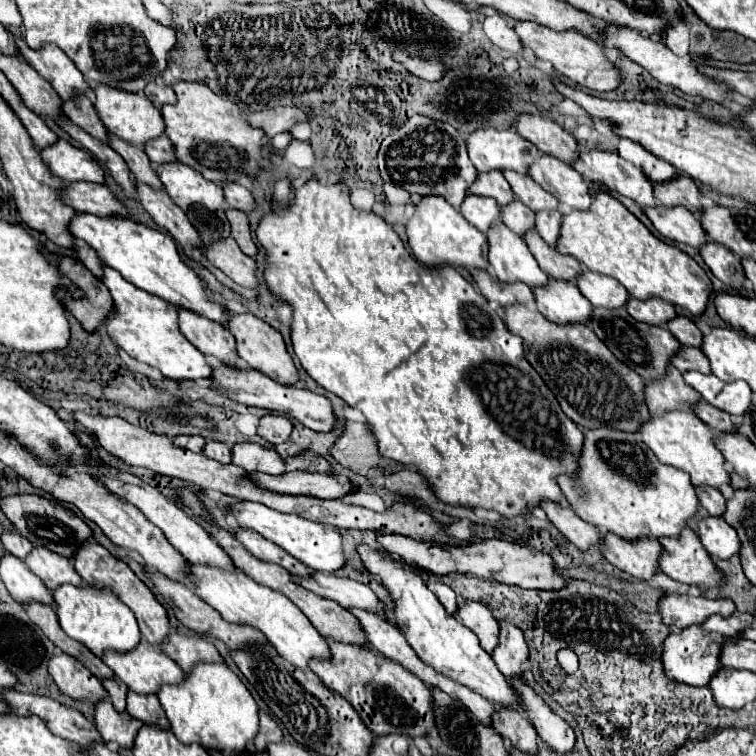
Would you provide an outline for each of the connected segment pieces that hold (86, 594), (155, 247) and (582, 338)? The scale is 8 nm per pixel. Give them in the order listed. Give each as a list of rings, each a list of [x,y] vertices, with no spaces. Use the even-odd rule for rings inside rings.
[[[61,585],[53,591],[53,597],[57,601],[57,617],[61,629],[75,641],[83,643],[93,655],[103,657],[105,651],[117,651],[117,653],[129,653],[133,651],[141,641],[141,631],[137,627],[135,615],[131,609],[121,603],[111,591],[99,591],[95,587],[73,587],[73,585]]]
[[[75,211],[73,219],[69,221],[69,231],[71,235],[89,243],[89,247],[97,251],[99,259],[103,259],[105,265],[117,269],[127,281],[135,283],[137,287],[153,295],[159,295],[161,299],[171,301],[179,307],[187,307],[195,313],[201,313],[211,321],[227,323],[223,305],[213,303],[205,297],[205,285],[201,283],[197,273],[181,259],[171,235],[139,225],[129,217],[121,217],[121,215],[99,217],[83,211]]]
[[[513,305],[505,309],[505,325],[509,327],[511,333],[519,335],[523,339],[525,347],[525,357],[533,365],[533,369],[543,377],[545,385],[553,391],[557,397],[561,409],[565,415],[575,421],[579,427],[585,429],[597,429],[597,427],[615,427],[615,431],[625,431],[625,433],[639,433],[639,425],[647,423],[651,419],[649,409],[645,407],[645,385],[641,377],[625,367],[607,347],[597,339],[597,335],[587,327],[587,325],[555,325],[549,323],[539,311],[533,311],[525,305]]]

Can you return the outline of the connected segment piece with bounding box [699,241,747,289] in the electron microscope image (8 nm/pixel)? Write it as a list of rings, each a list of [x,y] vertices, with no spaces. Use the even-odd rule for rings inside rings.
[[[709,241],[707,245],[703,245],[699,249],[703,261],[707,263],[707,267],[711,269],[711,273],[723,281],[727,287],[733,289],[741,289],[745,283],[745,271],[741,265],[741,259],[737,255],[733,255],[733,251],[729,251],[723,245],[717,245],[713,241]]]

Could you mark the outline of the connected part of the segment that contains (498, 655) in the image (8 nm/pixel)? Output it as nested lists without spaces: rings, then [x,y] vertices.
[[[501,623],[501,643],[491,657],[505,677],[521,679],[523,665],[529,661],[529,649],[523,639],[523,631],[511,623]]]

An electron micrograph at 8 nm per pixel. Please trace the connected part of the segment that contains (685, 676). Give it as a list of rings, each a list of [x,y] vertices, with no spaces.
[[[733,613],[727,619],[721,615],[713,615],[703,625],[691,625],[687,629],[683,629],[683,633],[679,633],[679,635],[669,635],[665,639],[663,651],[661,651],[661,663],[663,663],[665,675],[677,683],[687,683],[687,685],[697,685],[697,687],[707,685],[709,679],[713,677],[713,673],[721,669],[719,651],[721,651],[723,639],[735,637],[751,621],[755,621],[755,617],[747,615],[747,613],[743,613],[743,615]]]

